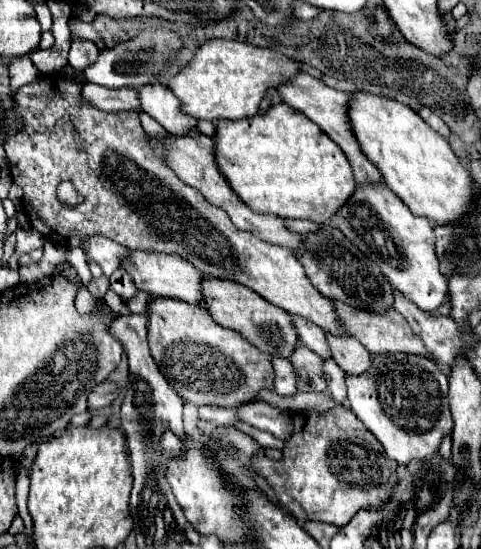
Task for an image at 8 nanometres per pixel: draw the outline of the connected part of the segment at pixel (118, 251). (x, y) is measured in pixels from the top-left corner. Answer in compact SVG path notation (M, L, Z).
M93 235L81 241L81 249L85 253L85 257L89 257L91 261L95 261L103 273L109 277L115 269L119 269L119 261L121 257L125 257L129 251L123 245L117 245L115 241L109 241L107 237L101 235Z

